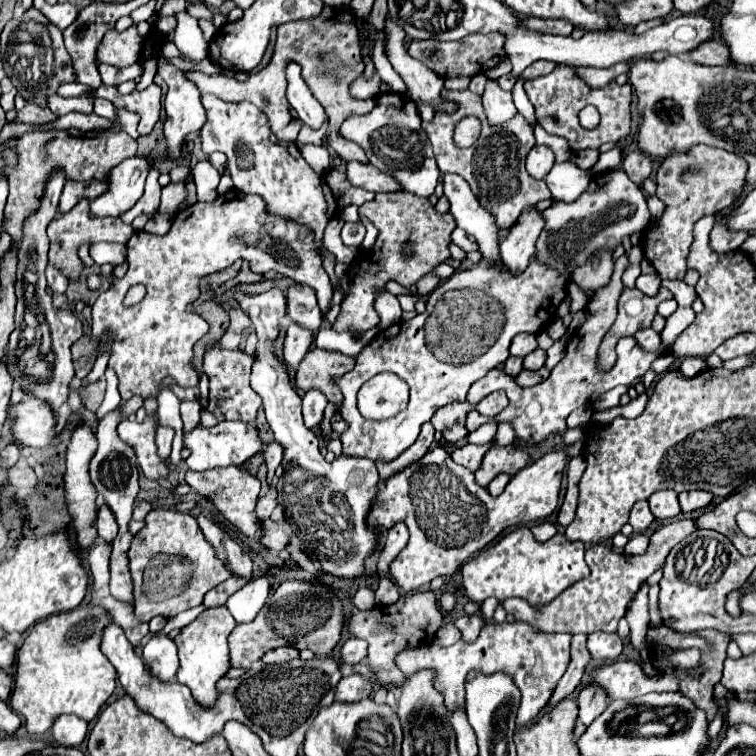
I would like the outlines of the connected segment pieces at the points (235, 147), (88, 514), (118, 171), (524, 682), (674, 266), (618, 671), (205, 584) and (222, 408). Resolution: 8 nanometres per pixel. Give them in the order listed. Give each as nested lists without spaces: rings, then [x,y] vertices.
[[[213,94],[201,96],[207,110],[207,122],[199,136],[203,152],[223,152],[235,188],[241,192],[255,192],[263,196],[269,212],[287,216],[299,224],[307,224],[315,232],[315,240],[323,238],[323,228],[329,222],[327,202],[321,190],[321,178],[303,160],[295,142],[279,140],[269,126],[267,116],[251,102],[225,102]]]
[[[79,424],[73,432],[71,444],[67,448],[67,472],[65,472],[65,496],[67,496],[67,506],[73,516],[73,530],[77,534],[79,546],[87,552],[91,544],[97,538],[97,528],[93,526],[93,520],[97,518],[97,490],[89,480],[89,460],[95,454],[97,440],[89,428],[89,424]]]
[[[133,156],[123,160],[111,170],[111,180],[109,180],[109,190],[95,198],[91,202],[91,216],[103,218],[103,216],[121,216],[127,212],[143,194],[143,184],[147,178],[147,172],[151,170],[153,162],[145,160],[141,156]]]
[[[487,622],[475,642],[459,640],[449,648],[437,644],[409,648],[395,656],[395,666],[403,674],[417,672],[419,668],[435,668],[435,686],[445,694],[447,708],[451,708],[451,712],[463,706],[463,678],[471,668],[487,674],[505,672],[515,680],[523,694],[521,708],[517,712],[517,726],[525,726],[539,716],[539,712],[549,702],[559,678],[565,674],[571,660],[569,642],[571,634],[545,634],[527,622]]]
[[[697,144],[687,152],[671,152],[665,156],[657,170],[657,198],[665,204],[665,212],[641,232],[645,258],[653,264],[661,280],[683,280],[689,248],[693,244],[693,224],[707,214],[719,214],[733,206],[745,188],[745,174],[747,162],[741,156],[703,144]]]
[[[619,660],[595,670],[593,682],[609,692],[609,700],[633,700],[649,692],[679,692],[681,678],[679,674],[663,674],[657,678],[649,678],[637,662]]]
[[[155,508],[147,516],[147,526],[131,544],[131,576],[135,616],[149,622],[153,616],[173,618],[183,610],[203,604],[203,596],[217,584],[231,578],[231,570],[217,558],[215,548],[205,540],[191,514],[173,508]]]
[[[211,348],[205,352],[203,372],[209,376],[211,384],[209,384],[209,406],[207,410],[201,412],[203,426],[215,426],[223,420],[243,420],[243,422],[255,420],[255,414],[261,408],[261,400],[259,400],[259,394],[249,384],[251,364],[253,364],[253,356],[241,350]]]

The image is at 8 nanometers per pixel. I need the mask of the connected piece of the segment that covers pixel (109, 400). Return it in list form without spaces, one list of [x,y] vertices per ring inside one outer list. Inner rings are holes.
[[[107,367],[105,370],[106,392],[104,400],[96,412],[100,421],[109,411],[114,410],[121,403],[121,396],[118,391],[118,378],[113,369]]]

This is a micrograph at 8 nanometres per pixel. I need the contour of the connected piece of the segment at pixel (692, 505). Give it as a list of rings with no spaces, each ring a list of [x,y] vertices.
[[[691,490],[691,492],[681,492],[679,494],[679,504],[681,504],[681,510],[685,514],[707,508],[711,504],[711,500],[713,500],[713,494],[703,492],[703,490]]]

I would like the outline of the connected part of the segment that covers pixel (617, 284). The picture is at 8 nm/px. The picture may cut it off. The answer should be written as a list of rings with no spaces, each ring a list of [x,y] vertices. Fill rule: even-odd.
[[[621,256],[615,260],[615,272],[611,276],[611,282],[603,288],[599,288],[595,292],[595,296],[589,300],[589,304],[585,306],[585,322],[583,326],[567,340],[567,348],[565,348],[565,356],[563,360],[551,370],[549,378],[543,380],[541,384],[533,386],[533,388],[519,388],[515,384],[515,380],[511,376],[507,376],[503,370],[491,370],[483,380],[477,380],[471,390],[467,400],[475,406],[479,404],[485,396],[489,396],[491,392],[503,388],[507,392],[509,398],[509,406],[499,412],[495,418],[497,422],[511,422],[517,438],[527,440],[531,444],[541,444],[547,436],[559,434],[567,430],[565,418],[579,406],[589,406],[593,404],[599,396],[603,396],[607,390],[625,384],[625,386],[633,386],[635,380],[639,376],[643,376],[651,362],[661,354],[661,352],[647,352],[643,348],[639,348],[635,338],[621,338],[617,342],[617,356],[619,356],[619,364],[615,364],[613,370],[609,372],[601,372],[597,370],[595,362],[597,362],[597,348],[601,344],[601,338],[605,336],[605,332],[611,328],[611,324],[615,322],[618,314],[618,300],[624,287],[621,282],[621,274],[627,266],[627,256]]]

